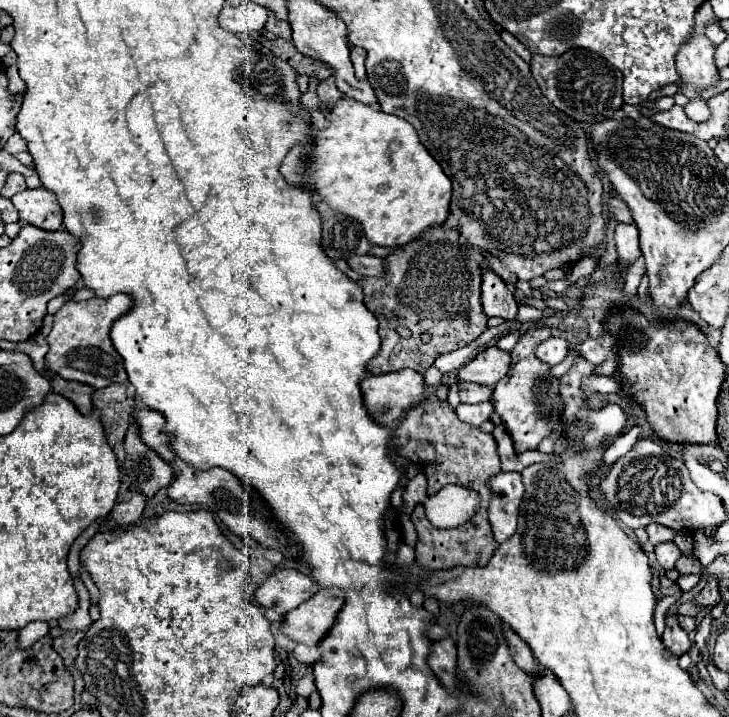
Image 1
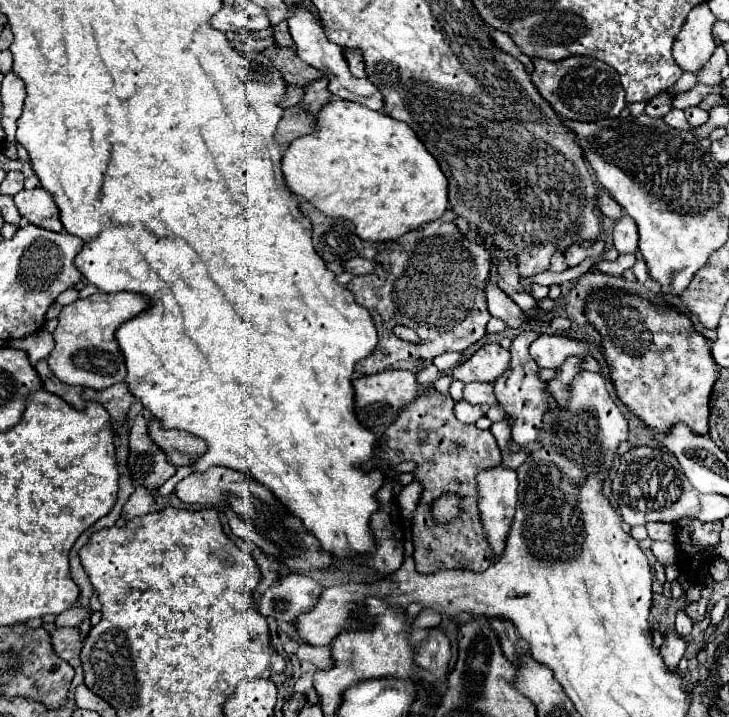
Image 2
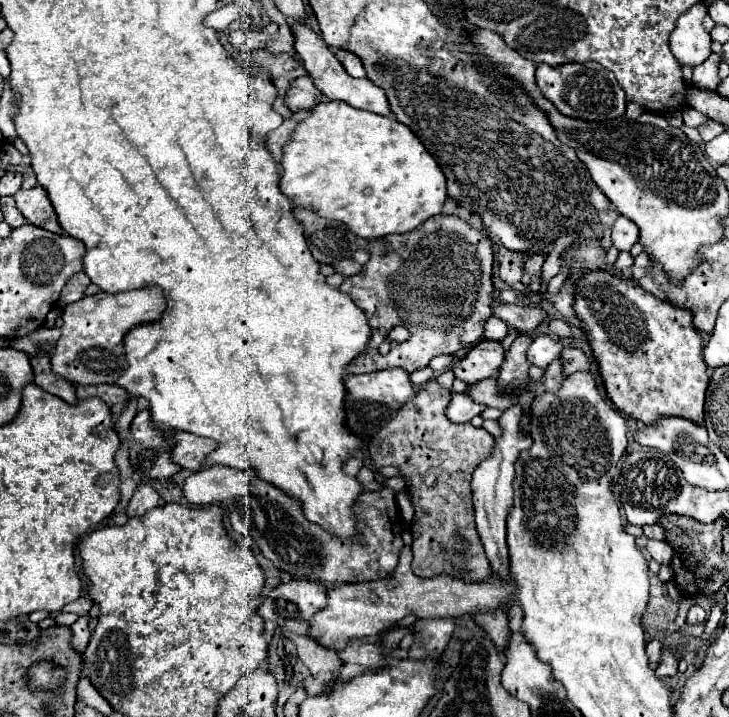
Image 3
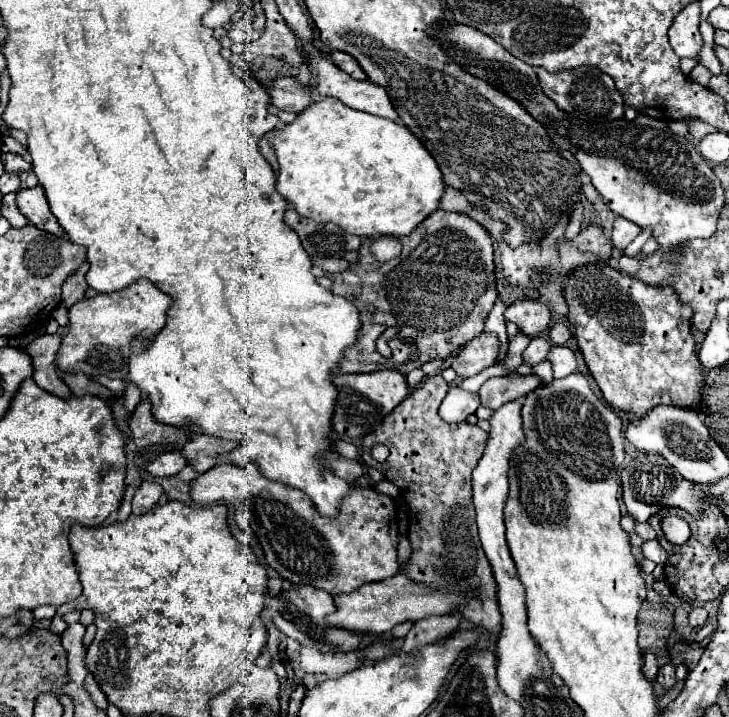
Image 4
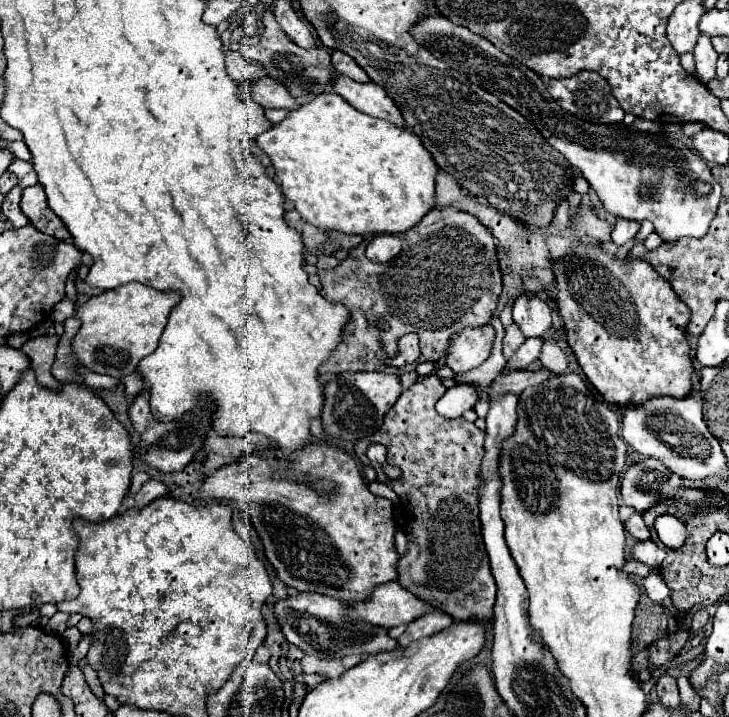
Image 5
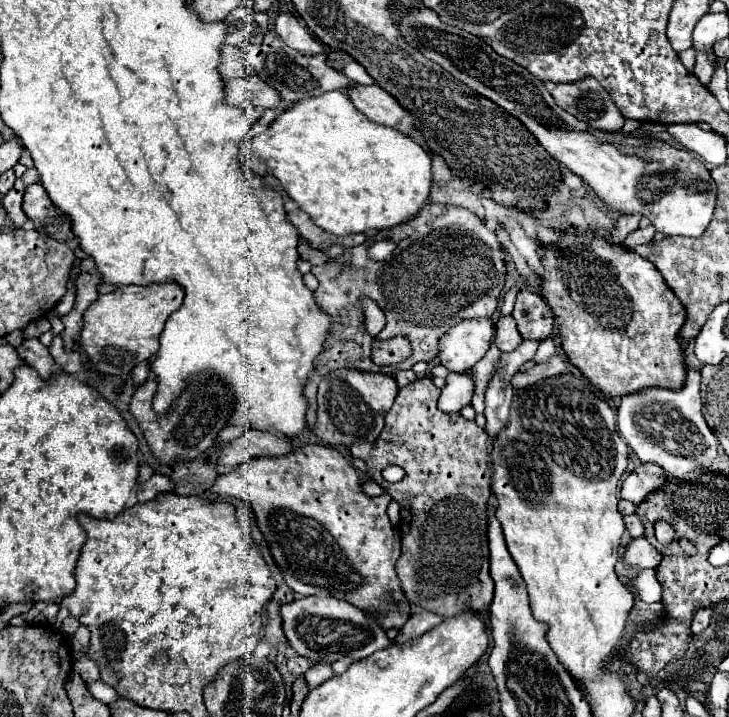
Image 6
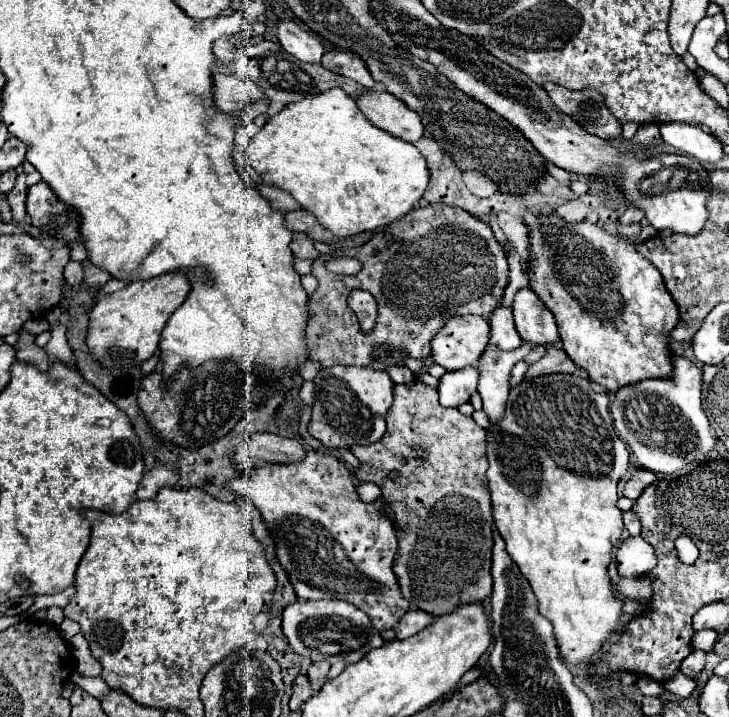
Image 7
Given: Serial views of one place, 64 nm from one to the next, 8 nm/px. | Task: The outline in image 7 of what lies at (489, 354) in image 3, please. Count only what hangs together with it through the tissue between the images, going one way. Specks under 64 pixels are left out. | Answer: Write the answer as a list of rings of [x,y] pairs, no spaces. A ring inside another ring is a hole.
[[[456,316],[432,338],[432,358],[446,370],[474,366],[488,346],[488,320],[482,316]]]

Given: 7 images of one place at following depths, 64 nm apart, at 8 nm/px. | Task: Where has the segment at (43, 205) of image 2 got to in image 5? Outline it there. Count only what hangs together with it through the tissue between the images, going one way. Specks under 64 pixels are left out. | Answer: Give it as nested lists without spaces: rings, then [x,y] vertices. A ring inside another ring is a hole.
[[[34,184],[24,190],[22,202],[20,202],[22,212],[28,216],[28,220],[44,234],[50,234],[58,240],[68,240],[70,232],[64,226],[64,222],[50,210],[46,194],[42,184]]]

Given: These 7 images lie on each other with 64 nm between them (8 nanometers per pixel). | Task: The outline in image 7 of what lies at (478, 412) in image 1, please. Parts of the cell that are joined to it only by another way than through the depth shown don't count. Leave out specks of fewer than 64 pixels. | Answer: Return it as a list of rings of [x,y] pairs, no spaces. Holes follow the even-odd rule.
[[[474,366],[446,372],[438,380],[440,404],[450,406],[450,408],[458,408],[460,404],[468,402],[470,396],[476,392],[476,382],[478,382],[478,376],[476,376]]]

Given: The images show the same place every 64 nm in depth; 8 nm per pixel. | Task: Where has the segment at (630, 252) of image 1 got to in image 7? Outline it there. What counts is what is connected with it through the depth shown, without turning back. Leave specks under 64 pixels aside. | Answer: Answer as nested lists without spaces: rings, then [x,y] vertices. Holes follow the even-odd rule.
[[[628,206],[626,208],[626,212],[620,216],[620,222],[622,224],[634,224],[634,222],[640,222],[644,218],[644,210],[640,210],[640,208],[636,208],[636,206]]]

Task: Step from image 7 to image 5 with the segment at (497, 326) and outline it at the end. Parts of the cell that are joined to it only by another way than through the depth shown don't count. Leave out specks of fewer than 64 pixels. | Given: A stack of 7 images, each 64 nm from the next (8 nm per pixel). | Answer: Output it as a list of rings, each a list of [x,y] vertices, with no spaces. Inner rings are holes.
[[[512,322],[510,326],[504,328],[504,340],[502,340],[502,352],[504,356],[512,356],[512,352],[516,352],[516,348],[520,348],[520,344],[524,342],[524,334],[520,332],[520,328]]]

